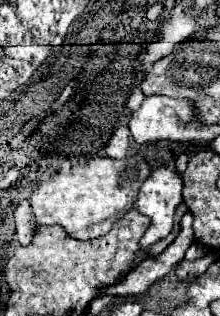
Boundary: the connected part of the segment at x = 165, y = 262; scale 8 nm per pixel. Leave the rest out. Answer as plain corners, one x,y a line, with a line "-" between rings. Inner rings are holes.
186,214
182,218
182,230
176,236
176,240
158,256
146,258
142,264
138,264
134,270
126,274
126,278
114,286
108,286
100,291
101,295
118,296
142,296
144,292
150,290
150,286
164,276
168,276
184,258
184,252
194,240
192,232
192,214

